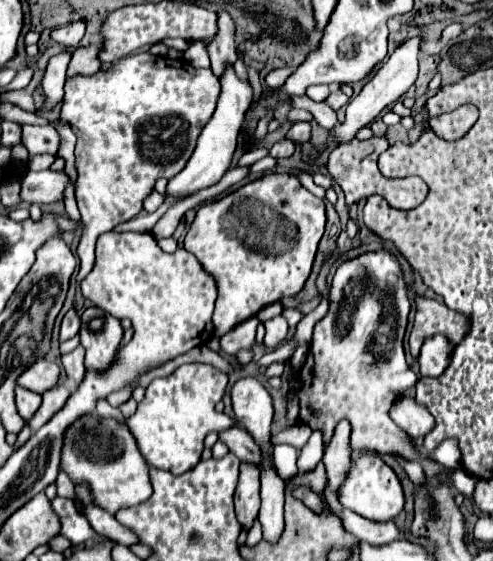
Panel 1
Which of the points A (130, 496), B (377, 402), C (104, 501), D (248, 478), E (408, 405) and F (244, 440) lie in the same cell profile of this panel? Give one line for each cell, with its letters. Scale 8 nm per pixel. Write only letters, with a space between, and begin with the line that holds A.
A C
B
D
E
F

